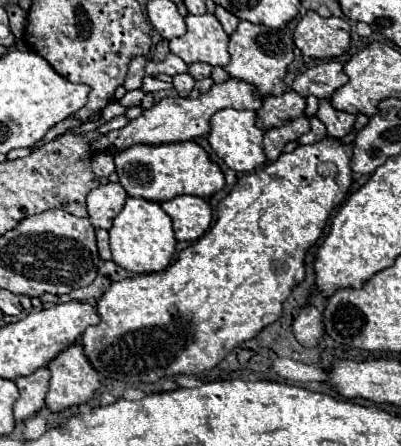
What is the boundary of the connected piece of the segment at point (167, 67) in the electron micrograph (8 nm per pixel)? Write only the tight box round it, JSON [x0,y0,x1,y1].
[146,53,188,75]

